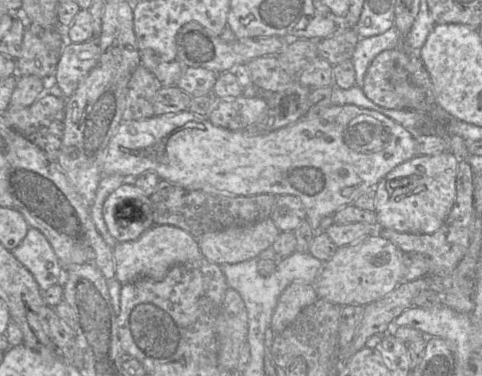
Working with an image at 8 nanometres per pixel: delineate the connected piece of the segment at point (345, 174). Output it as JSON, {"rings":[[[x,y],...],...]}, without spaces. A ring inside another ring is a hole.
{"rings":[[[330,105],[261,135],[250,134],[245,129],[228,130],[214,125],[208,118],[181,111],[144,120],[123,120],[109,142],[101,172],[103,176],[119,174],[132,179],[152,171],[161,180],[184,189],[221,196],[294,195],[302,201],[310,226],[317,233],[324,217],[353,204],[396,166],[415,157],[416,135],[382,113],[356,105]]]}

